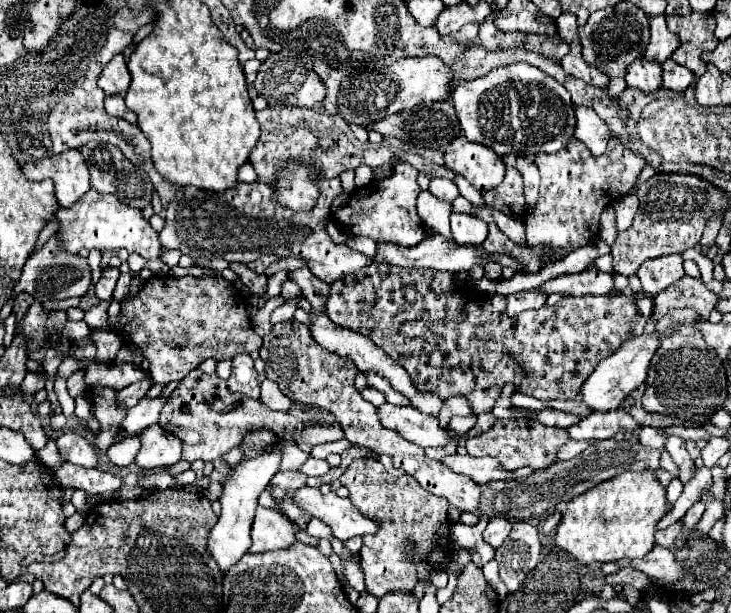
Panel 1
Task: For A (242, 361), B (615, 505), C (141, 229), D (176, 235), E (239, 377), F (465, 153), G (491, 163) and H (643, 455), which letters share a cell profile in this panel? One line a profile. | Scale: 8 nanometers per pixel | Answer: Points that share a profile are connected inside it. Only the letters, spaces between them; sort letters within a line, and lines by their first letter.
A E
B
C
D
F G
H

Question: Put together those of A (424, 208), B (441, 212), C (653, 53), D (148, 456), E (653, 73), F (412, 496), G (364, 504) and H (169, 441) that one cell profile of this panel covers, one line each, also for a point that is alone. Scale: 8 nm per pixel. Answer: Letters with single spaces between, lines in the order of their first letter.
A B
C
D H
E
F G

